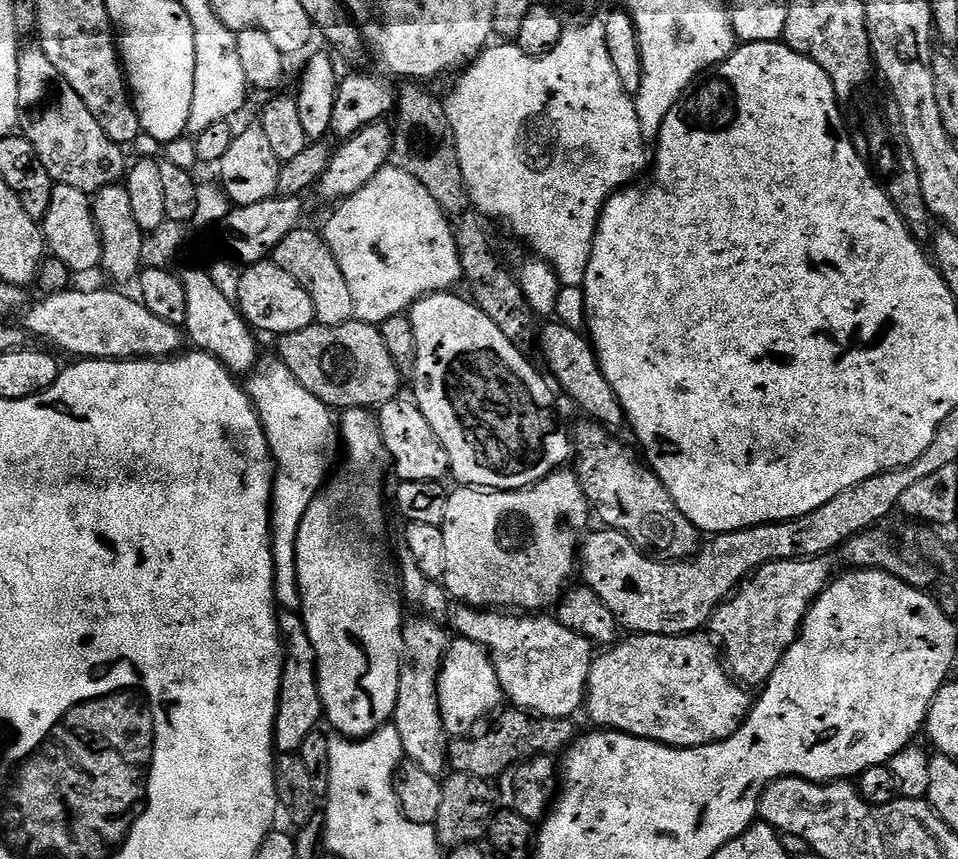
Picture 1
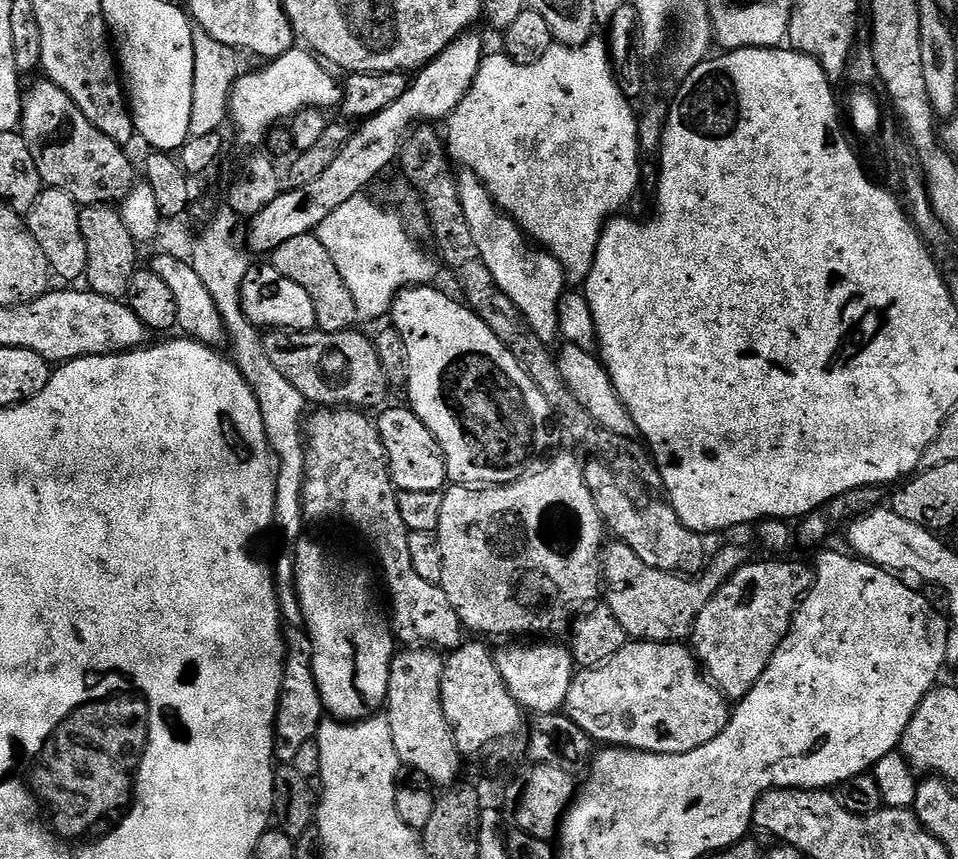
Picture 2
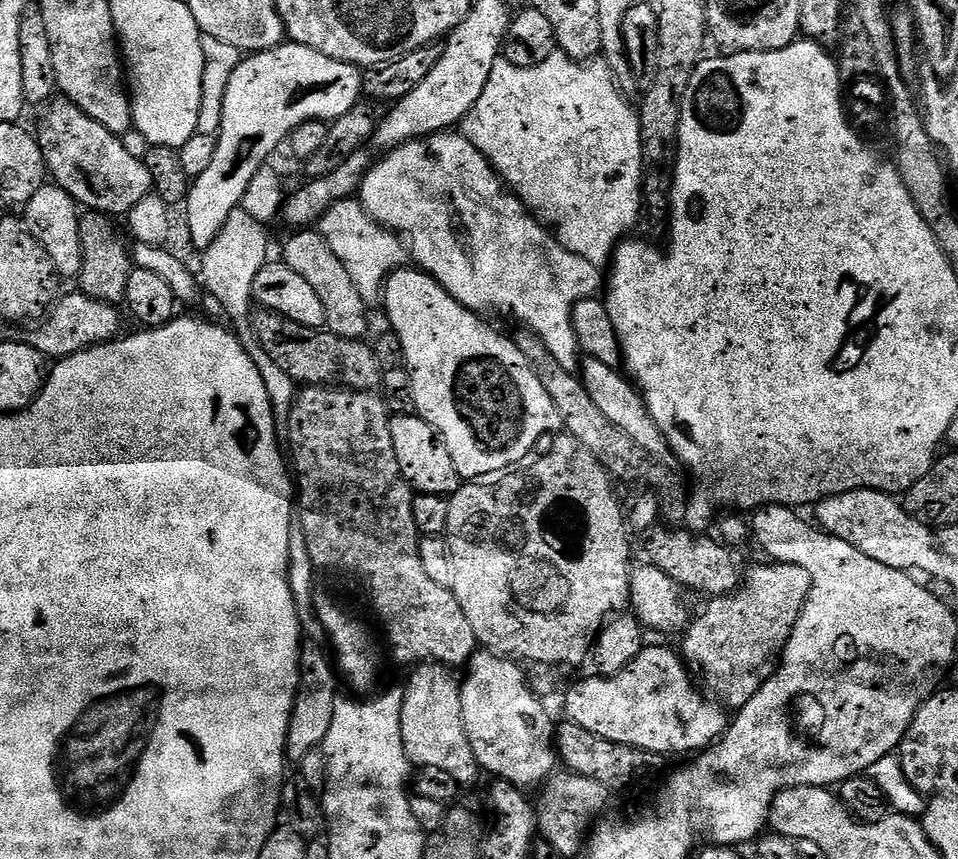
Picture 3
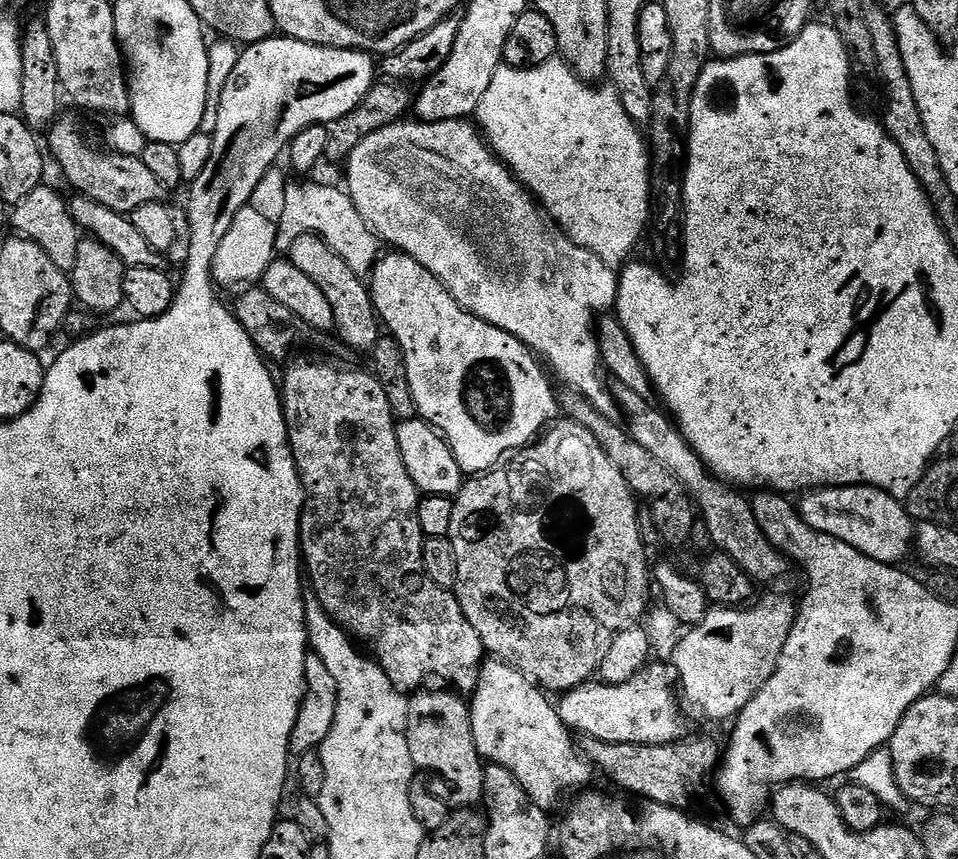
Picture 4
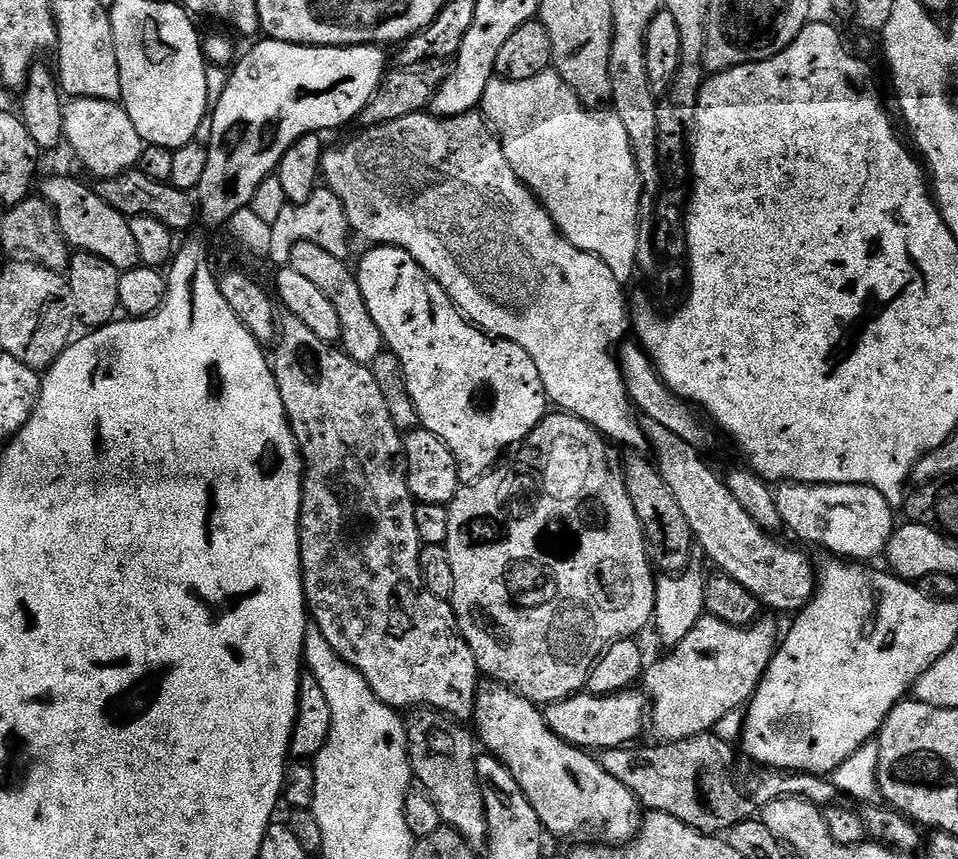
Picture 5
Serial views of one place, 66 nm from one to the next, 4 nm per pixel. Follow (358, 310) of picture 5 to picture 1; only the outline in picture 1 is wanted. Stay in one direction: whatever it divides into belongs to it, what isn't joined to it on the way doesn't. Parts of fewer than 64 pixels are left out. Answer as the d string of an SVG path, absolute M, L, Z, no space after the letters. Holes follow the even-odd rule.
M301 226L286 234L282 242L278 242L274 253L274 262L290 274L310 294L314 302L315 323L326 326L338 326L353 319L350 286L346 286L346 278L334 258L332 248L324 241L319 231L311 232L307 226Z

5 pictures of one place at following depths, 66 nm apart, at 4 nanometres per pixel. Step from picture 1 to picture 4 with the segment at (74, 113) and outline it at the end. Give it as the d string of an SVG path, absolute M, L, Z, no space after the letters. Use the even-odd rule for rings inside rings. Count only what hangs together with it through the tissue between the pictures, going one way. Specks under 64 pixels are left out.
M57 119L47 129L46 148L51 159L52 156L56 159L61 174L68 179L69 186L73 188L71 191L90 198L98 206L130 214L138 210L138 206L158 204L165 199L166 190L158 178L154 178L154 173L140 161L139 156L121 156L108 150L99 152L91 148L87 138L80 133L80 124L76 120Z

